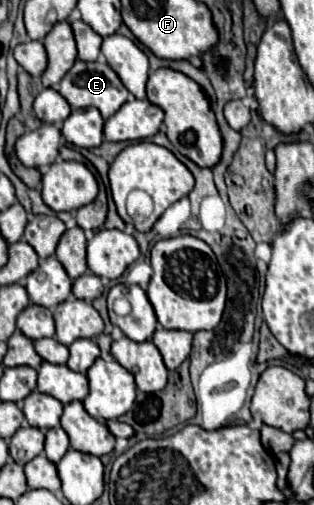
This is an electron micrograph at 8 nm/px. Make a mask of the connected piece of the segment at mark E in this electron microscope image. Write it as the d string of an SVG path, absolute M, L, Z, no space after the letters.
M100 58L96 62L82 62L82 60L78 60L68 70L68 74L62 78L62 82L60 82L60 94L68 100L68 104L74 110L96 106L104 118L110 118L128 100L126 86L120 82L118 74L108 66L108 62L104 58Z

